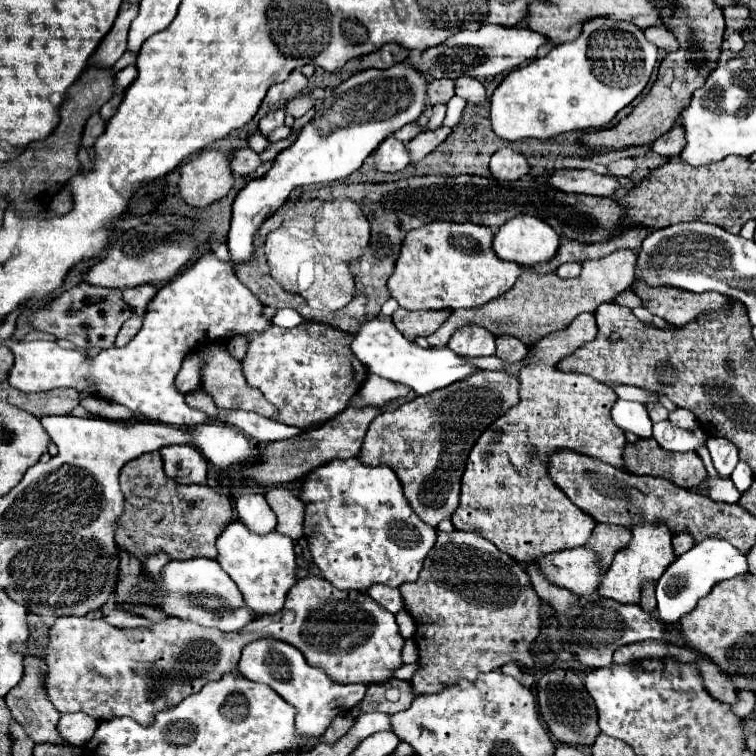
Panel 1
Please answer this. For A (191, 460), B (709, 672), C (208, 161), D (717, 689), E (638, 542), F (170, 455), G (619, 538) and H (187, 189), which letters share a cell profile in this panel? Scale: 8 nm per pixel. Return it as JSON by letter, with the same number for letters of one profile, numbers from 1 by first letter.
{"A":1,"B":2,"C":3,"D":2,"E":4,"F":1,"G":5,"H":3}

